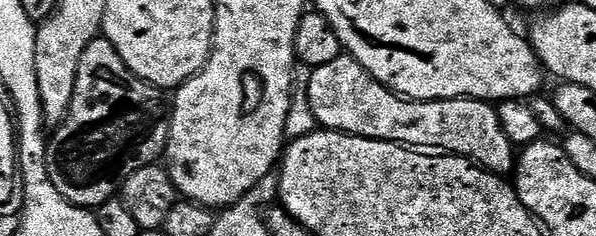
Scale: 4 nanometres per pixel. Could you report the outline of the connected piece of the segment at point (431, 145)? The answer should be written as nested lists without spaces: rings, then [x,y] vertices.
[[[348,54],[314,68],[307,93],[310,110],[322,129],[372,140],[389,140],[392,144],[418,150],[440,150],[445,154],[466,156],[494,174],[514,171],[515,145],[504,132],[498,109],[492,103],[468,98],[407,100],[373,79],[373,75]]]

